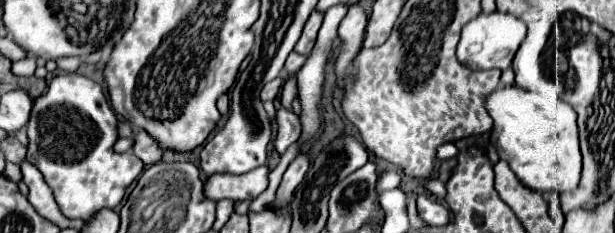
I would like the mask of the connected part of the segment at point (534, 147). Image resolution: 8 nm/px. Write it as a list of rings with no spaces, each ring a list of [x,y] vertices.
[[[553,82],[553,93],[548,98],[512,84],[500,86],[484,98],[484,108],[494,120],[490,142],[494,144],[498,156],[508,162],[524,186],[546,194],[552,194],[554,190],[574,190],[580,180],[582,166],[576,112],[559,98],[559,92],[562,88],[556,82]]]

